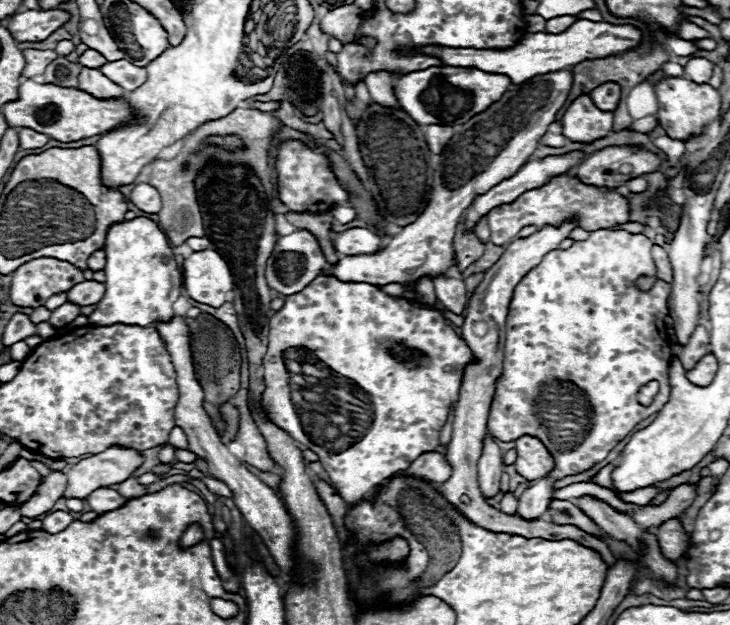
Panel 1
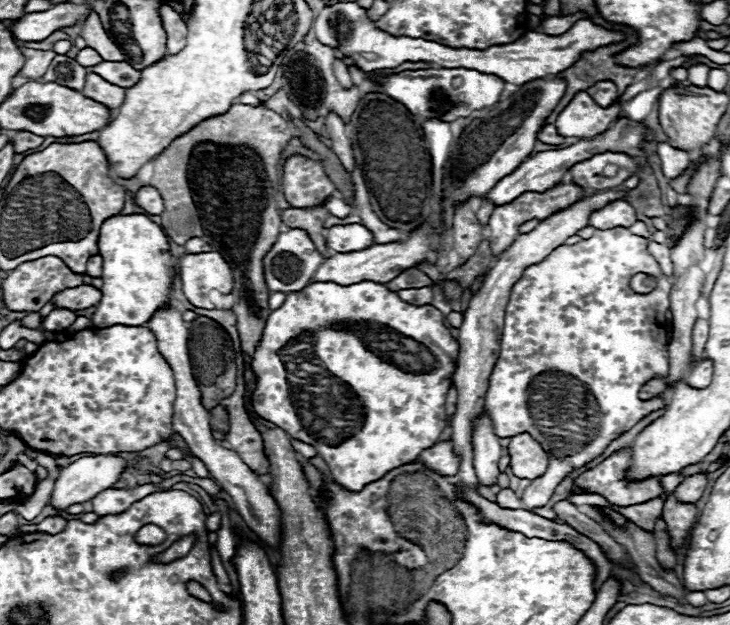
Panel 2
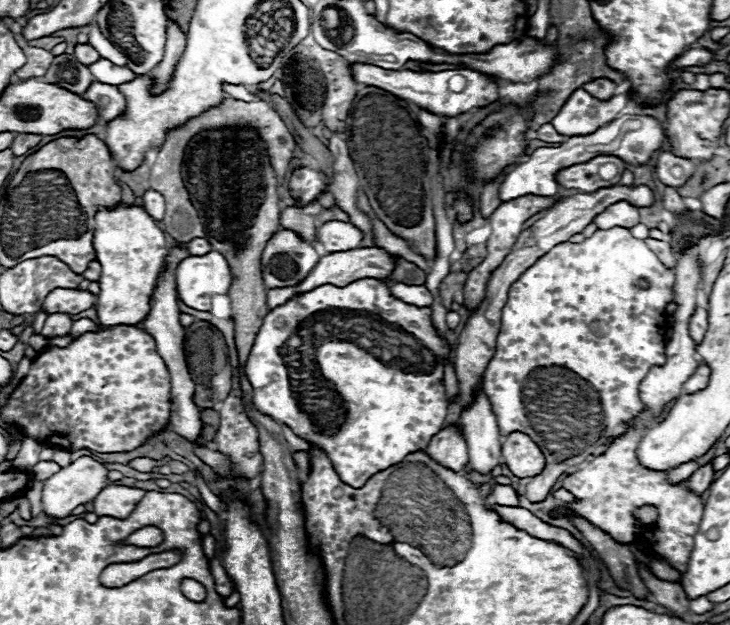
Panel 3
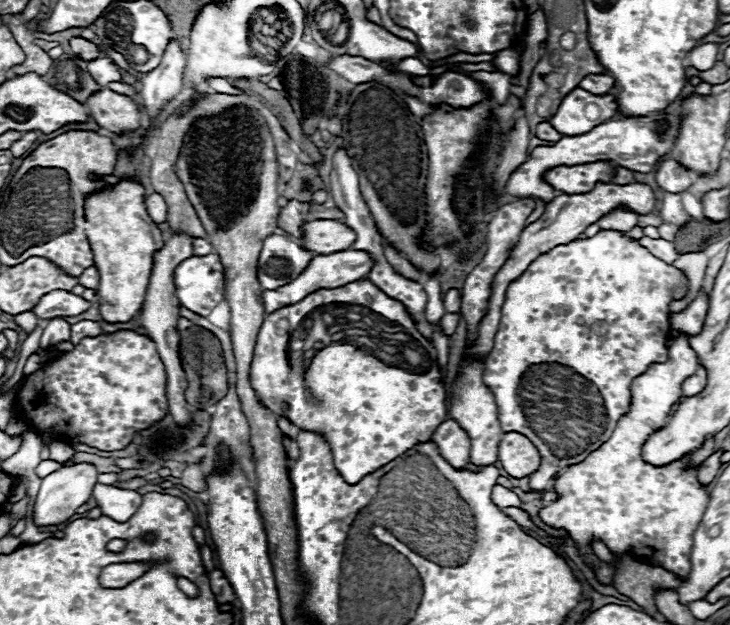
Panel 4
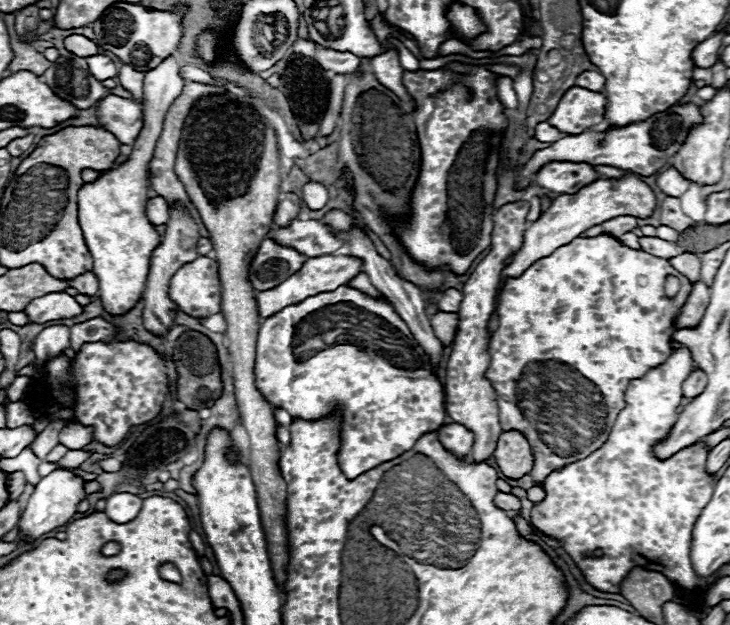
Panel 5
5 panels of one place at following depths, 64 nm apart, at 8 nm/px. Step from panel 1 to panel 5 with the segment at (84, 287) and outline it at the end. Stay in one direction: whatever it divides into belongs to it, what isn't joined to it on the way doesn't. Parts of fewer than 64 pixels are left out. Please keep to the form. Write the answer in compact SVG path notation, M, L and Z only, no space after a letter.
M50 292L38 300L32 300L24 312L30 316L32 324L44 324L50 320L78 316L82 310L84 308L74 300L74 296L66 292Z

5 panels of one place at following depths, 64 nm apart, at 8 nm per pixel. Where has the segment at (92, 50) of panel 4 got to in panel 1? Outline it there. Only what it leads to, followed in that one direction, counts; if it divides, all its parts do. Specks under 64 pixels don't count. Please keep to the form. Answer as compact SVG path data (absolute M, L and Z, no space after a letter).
M88 48L88 50L78 58L78 62L80 62L82 66L88 66L88 68L100 68L100 66L104 66L108 60L106 60L98 50Z

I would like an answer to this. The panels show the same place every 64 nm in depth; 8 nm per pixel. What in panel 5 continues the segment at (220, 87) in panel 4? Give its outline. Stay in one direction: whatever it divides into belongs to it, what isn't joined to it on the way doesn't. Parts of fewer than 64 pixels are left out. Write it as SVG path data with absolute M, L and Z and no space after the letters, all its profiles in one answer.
M184 66L184 68L182 68L182 76L188 78L188 80L194 80L194 82L216 84L216 80L214 80L208 72L204 72L204 70L200 70L200 68L194 68L194 66Z

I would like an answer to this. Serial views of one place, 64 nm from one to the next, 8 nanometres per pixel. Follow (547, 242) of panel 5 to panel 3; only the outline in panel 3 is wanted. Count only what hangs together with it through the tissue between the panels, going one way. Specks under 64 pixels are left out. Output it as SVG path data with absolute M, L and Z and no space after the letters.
M610 186L610 188L600 188L598 192L592 192L592 194L566 196L558 204L554 204L554 208L546 210L546 214L532 228L524 230L518 236L510 254L490 274L488 284L486 284L484 300L480 302L480 306L474 312L470 312L468 322L460 332L460 340L458 340L458 348L456 348L456 362L454 362L454 370L456 370L456 378L458 378L458 386L460 386L460 408L470 406L474 402L474 392L478 388L482 388L482 378L484 378L486 366L496 352L496 338L498 338L498 332L500 332L500 326L502 326L502 308L508 300L510 286L538 258L548 254L554 246L558 246L562 242L568 242L570 236L580 234L594 220L594 216L598 212L604 212L610 204L614 204L618 200L626 200L634 206L650 206L654 202L654 196L652 196L652 190L648 186L636 186L636 188L634 186L630 186L630 188L628 186Z

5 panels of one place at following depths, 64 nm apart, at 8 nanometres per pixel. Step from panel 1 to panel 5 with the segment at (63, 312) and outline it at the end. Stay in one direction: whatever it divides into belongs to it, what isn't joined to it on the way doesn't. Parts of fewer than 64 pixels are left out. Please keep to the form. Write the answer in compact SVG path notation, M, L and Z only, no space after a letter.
M54 324L54 326L44 328L36 336L36 344L34 344L36 362L48 362L48 360L52 360L64 348L68 348L68 342L70 342L70 330L68 330L68 326Z

